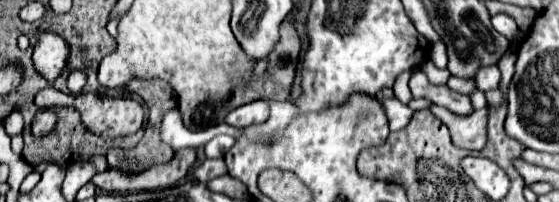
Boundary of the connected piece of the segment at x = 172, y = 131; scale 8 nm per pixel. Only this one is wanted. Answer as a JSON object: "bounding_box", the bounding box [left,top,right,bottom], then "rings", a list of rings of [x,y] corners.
{"bounding_box":[162,108,242,152],"rings":[[[178,108],[166,112],[164,120],[162,120],[162,140],[168,146],[172,146],[174,152],[178,152],[182,148],[198,148],[198,146],[205,145],[210,138],[214,138],[219,134],[227,134],[238,138],[242,134],[242,130],[238,130],[234,126],[228,126],[228,124],[215,124],[200,131],[188,130],[184,126],[182,118],[180,118]]]}

